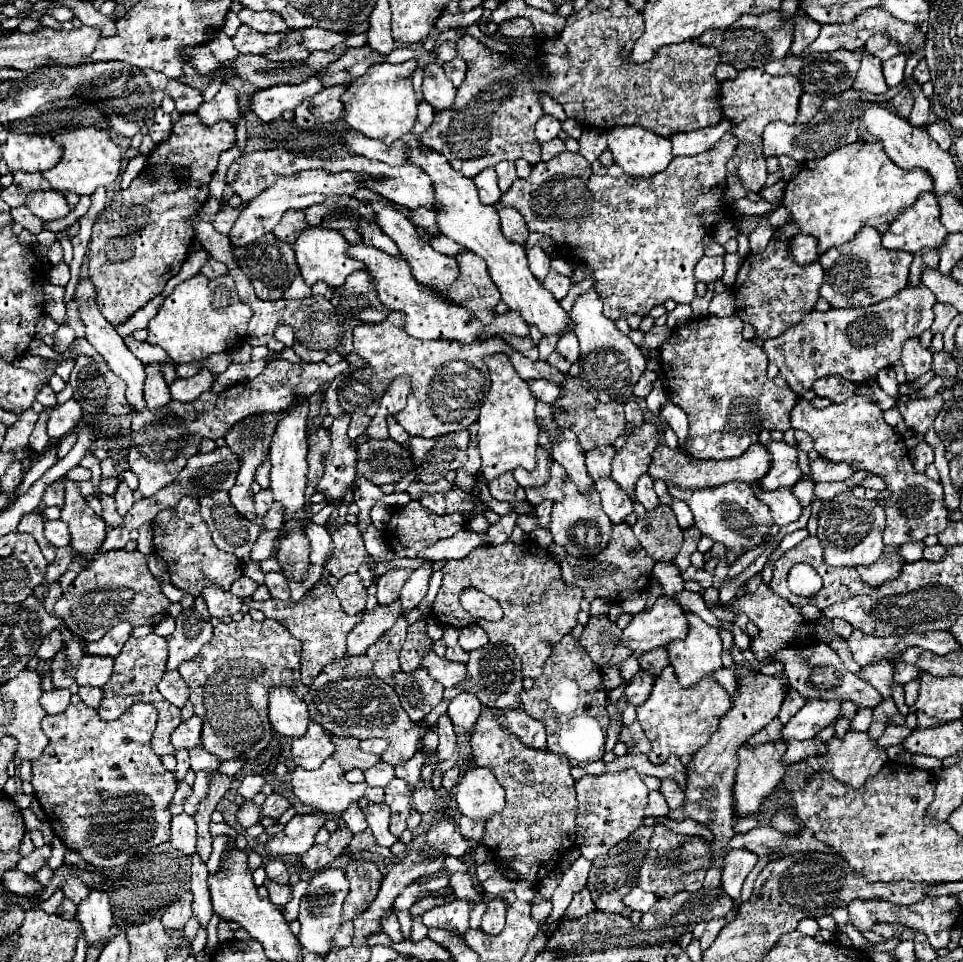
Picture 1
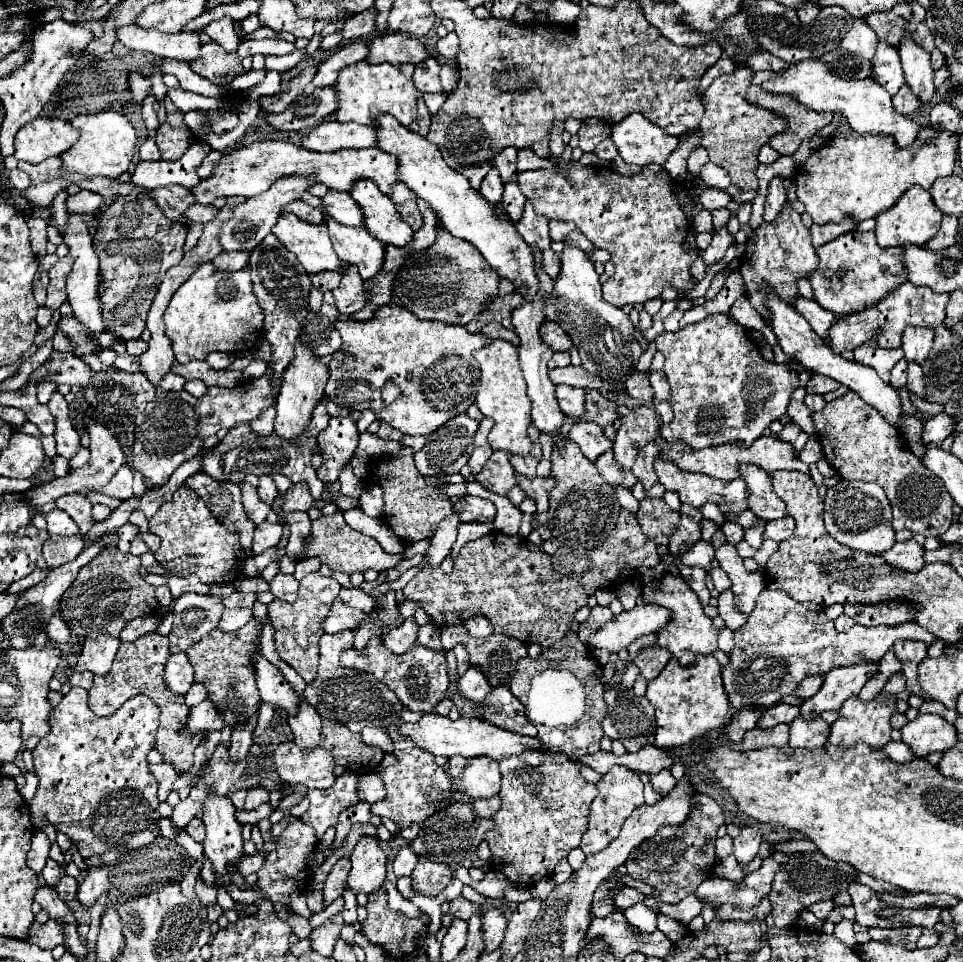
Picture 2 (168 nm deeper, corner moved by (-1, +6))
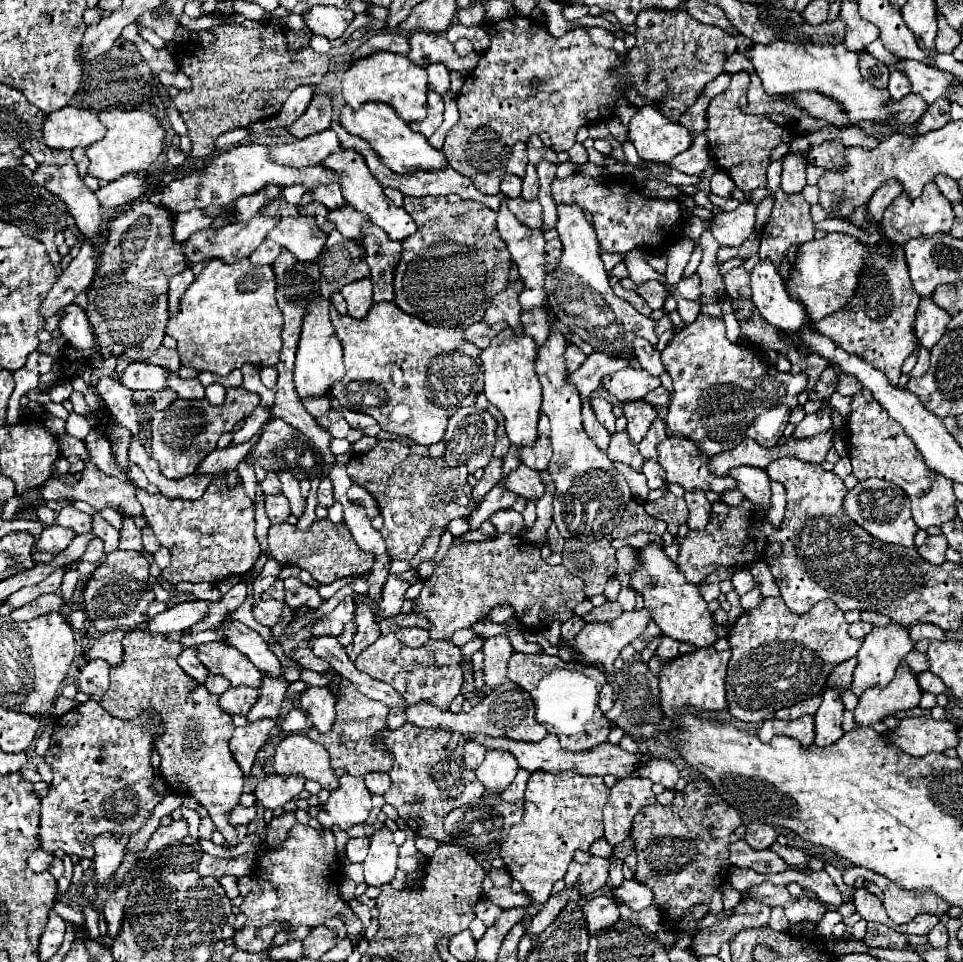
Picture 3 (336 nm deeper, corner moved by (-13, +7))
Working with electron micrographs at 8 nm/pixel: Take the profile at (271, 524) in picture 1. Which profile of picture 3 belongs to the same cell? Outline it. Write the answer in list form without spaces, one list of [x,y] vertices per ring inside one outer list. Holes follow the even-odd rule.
[[[329,478],[321,480],[321,484],[317,488],[317,504],[325,506],[325,508],[329,508],[329,506],[335,504],[333,502],[333,484],[329,482]]]

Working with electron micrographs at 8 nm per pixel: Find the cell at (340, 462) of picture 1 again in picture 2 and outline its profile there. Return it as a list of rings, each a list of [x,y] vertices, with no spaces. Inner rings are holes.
[[[331,417],[327,429],[319,431],[317,441],[323,451],[325,463],[317,471],[317,477],[325,483],[331,483],[339,477],[343,465],[351,459],[357,449],[359,431],[351,417]]]

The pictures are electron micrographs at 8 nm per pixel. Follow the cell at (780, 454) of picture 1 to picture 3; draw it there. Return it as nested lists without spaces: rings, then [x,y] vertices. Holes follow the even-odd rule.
[[[825,408],[817,414],[807,414],[797,426],[793,434],[821,434],[831,428],[831,410]]]

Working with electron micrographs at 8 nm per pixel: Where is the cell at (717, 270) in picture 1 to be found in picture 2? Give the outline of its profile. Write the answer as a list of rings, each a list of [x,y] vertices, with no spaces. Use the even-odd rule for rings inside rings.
[[[727,227],[713,229],[713,231],[711,231],[711,235],[713,235],[711,245],[709,245],[705,251],[701,251],[701,257],[705,259],[705,263],[707,263],[707,265],[711,265],[711,263],[719,261],[719,259],[725,255],[725,251],[729,249],[729,245],[735,241],[735,237],[729,233],[729,229],[727,229]]]

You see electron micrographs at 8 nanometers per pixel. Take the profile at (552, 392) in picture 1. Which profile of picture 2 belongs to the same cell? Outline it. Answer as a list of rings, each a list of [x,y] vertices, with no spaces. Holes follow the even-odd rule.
[[[557,385],[555,395],[565,415],[581,417],[585,413],[585,391],[583,389],[573,389],[569,385]]]

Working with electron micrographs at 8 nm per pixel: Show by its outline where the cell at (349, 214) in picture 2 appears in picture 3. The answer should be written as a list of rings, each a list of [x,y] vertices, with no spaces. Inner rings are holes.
[[[339,184],[317,186],[317,190],[313,190],[313,198],[315,198],[317,202],[325,204],[329,210],[345,206],[345,200],[343,200],[343,196],[341,196],[341,186],[339,186]]]

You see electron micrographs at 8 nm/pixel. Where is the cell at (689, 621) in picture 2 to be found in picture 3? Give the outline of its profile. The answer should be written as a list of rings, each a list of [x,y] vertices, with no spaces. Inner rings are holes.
[[[657,544],[641,548],[641,562],[631,576],[631,588],[643,594],[645,608],[651,608],[653,620],[661,628],[663,636],[669,636],[679,642],[689,642],[697,648],[707,648],[717,642],[717,628],[713,614],[707,610],[707,602],[699,594],[697,584],[685,580],[681,570],[665,556],[663,548]]]

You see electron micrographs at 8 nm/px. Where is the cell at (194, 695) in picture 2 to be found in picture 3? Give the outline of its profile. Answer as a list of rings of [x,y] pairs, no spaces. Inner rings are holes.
[[[209,674],[209,678],[205,680],[205,688],[207,688],[211,694],[221,696],[221,694],[229,688],[229,680],[227,680],[227,678],[221,678],[221,676]]]

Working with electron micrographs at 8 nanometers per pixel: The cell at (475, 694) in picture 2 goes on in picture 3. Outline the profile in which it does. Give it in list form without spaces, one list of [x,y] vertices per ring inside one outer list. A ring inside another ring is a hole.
[[[505,636],[487,638],[483,644],[485,666],[483,666],[483,680],[485,686],[497,688],[507,680],[507,660],[513,654],[513,648]]]

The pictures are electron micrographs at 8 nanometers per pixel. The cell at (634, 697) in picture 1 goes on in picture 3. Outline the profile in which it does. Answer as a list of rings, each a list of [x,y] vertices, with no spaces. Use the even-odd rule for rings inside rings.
[[[663,636],[661,644],[659,644],[657,650],[655,650],[655,656],[665,664],[665,662],[671,662],[671,660],[679,658],[681,654],[693,652],[693,650],[695,650],[695,646],[689,646],[689,644],[683,644],[683,642],[677,642],[677,640],[673,640],[673,638]]]

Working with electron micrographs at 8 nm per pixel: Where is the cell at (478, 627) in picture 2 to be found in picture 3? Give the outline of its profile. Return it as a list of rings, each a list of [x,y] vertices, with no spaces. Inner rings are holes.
[[[497,606],[497,608],[493,608],[489,612],[489,620],[497,622],[497,624],[501,624],[501,622],[505,622],[509,618],[513,618],[513,608],[511,606]]]

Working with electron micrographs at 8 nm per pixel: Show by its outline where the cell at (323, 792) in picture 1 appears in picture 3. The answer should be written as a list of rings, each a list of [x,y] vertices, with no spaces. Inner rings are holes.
[[[291,734],[275,750],[275,772],[277,774],[301,774],[317,780],[325,790],[335,790],[339,780],[331,768],[329,752],[303,734]]]

